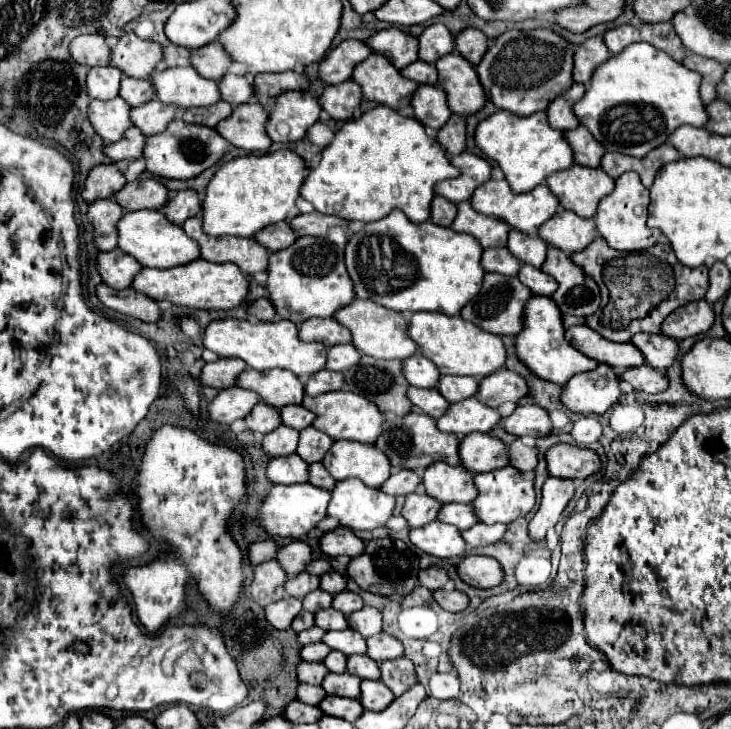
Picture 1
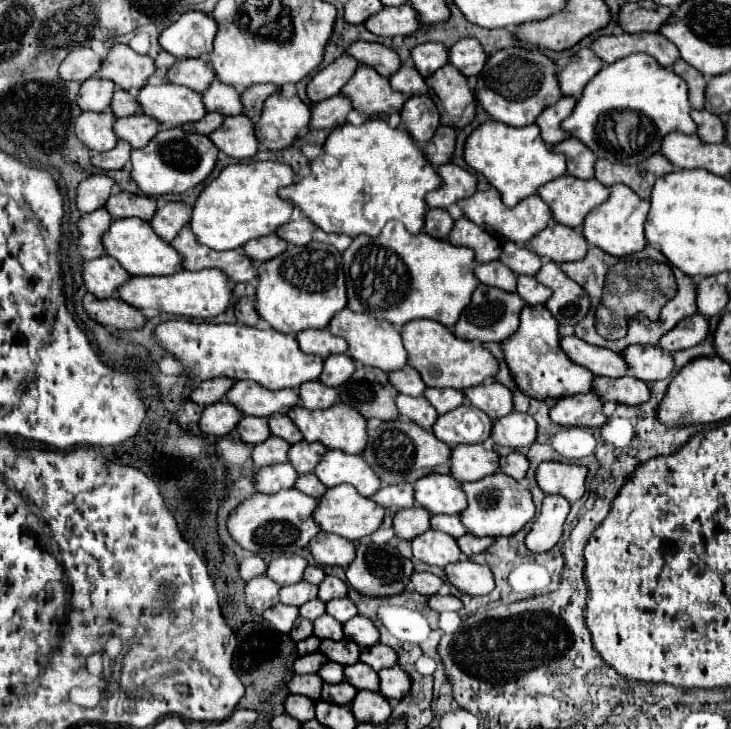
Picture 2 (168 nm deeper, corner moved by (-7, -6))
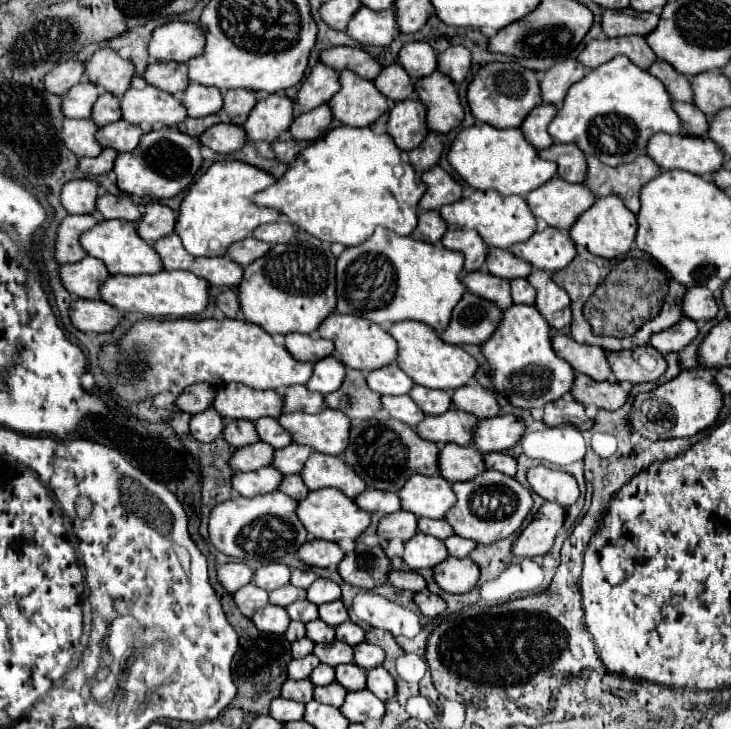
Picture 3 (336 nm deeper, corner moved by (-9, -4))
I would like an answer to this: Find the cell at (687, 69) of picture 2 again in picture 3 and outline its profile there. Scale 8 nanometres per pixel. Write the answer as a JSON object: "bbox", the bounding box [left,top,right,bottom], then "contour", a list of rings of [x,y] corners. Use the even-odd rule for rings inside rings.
{"bbox":[648,60,692,102],"contour":[[[656,60],[656,62],[648,68],[648,72],[654,74],[654,76],[666,86],[666,92],[670,94],[672,100],[692,102],[692,88],[690,88],[688,78],[682,76],[682,74],[678,74],[668,62]]]}

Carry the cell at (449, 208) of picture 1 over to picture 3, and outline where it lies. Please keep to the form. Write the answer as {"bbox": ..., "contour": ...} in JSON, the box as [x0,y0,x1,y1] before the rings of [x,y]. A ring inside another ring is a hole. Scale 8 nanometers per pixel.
{"bbox":[412,212,448,244],"contour":[[[420,212],[418,226],[412,232],[412,236],[418,238],[418,234],[420,234],[422,242],[436,244],[436,242],[440,242],[440,238],[444,236],[446,230],[448,230],[448,226],[446,226],[446,222],[442,220],[442,216],[438,212]]]}

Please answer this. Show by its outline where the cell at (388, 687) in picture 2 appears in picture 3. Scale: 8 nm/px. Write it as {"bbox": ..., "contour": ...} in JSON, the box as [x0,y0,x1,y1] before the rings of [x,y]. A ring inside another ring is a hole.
{"bbox":[366,666,396,702],"contour":[[[384,666],[368,670],[366,672],[366,690],[370,690],[374,696],[378,696],[380,700],[386,702],[396,692],[394,678],[384,670]]]}

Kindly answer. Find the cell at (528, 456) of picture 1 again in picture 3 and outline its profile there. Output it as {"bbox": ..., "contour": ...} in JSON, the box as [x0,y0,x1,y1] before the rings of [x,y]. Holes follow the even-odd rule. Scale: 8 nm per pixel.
{"bbox":[484,452,516,476],"contour":[[[490,452],[484,454],[484,462],[488,470],[498,470],[506,476],[514,476],[516,474],[516,458],[508,456],[506,452]]]}

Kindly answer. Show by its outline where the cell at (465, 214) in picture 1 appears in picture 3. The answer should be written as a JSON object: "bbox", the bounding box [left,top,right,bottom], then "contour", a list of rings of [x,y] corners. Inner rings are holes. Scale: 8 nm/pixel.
{"bbox":[442,230,486,270],"contour":[[[448,230],[442,238],[442,244],[448,250],[464,254],[464,270],[480,270],[486,258],[486,244],[474,230]]]}

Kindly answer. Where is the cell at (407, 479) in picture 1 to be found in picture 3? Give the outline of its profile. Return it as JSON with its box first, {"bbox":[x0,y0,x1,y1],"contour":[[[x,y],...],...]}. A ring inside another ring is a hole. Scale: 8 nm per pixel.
{"bbox":[354,488,400,514],"contour":[[[366,488],[362,494],[358,494],[358,498],[354,498],[354,502],[366,512],[392,514],[400,510],[400,500],[394,492],[382,492],[376,488]]]}

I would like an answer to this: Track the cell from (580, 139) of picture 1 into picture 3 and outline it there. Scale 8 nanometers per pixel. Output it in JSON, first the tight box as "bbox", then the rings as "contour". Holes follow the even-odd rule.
{"bbox":[538,144,586,182],"contour":[[[552,144],[538,156],[558,164],[558,176],[566,182],[582,182],[586,174],[586,156],[574,144]]]}

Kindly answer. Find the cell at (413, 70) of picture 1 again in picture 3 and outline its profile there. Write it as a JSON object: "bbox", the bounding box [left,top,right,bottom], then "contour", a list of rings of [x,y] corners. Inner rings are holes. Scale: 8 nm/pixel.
{"bbox":[374,64,414,102],"contour":[[[398,64],[382,68],[382,74],[378,74],[378,78],[374,80],[374,86],[378,86],[378,92],[384,94],[390,102],[400,102],[414,94],[414,84],[410,76]]]}

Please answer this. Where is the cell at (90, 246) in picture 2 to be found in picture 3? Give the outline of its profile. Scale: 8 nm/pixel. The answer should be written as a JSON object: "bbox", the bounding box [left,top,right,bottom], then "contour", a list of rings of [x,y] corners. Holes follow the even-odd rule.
{"bbox":[54,214,96,264],"contour":[[[90,214],[66,216],[58,226],[58,232],[54,238],[54,260],[58,264],[70,264],[70,262],[82,260],[86,252],[82,252],[78,238],[84,230],[90,230],[94,224],[96,220]]]}

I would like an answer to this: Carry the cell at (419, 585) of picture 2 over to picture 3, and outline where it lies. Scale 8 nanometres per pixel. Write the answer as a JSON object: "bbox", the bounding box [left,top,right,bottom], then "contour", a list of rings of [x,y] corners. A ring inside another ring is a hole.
{"bbox":[388,570,426,592],"contour":[[[390,570],[388,582],[394,584],[400,590],[410,590],[410,592],[420,592],[426,590],[426,580],[418,572],[404,572],[404,570]]]}

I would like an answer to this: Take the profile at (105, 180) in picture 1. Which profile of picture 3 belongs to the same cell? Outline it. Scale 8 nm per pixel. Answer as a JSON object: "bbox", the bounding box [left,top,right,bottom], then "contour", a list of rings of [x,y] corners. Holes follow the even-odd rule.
{"bbox":[60,180,100,214],"contour":[[[70,180],[62,188],[60,202],[68,214],[92,214],[96,210],[100,186],[92,180]]]}

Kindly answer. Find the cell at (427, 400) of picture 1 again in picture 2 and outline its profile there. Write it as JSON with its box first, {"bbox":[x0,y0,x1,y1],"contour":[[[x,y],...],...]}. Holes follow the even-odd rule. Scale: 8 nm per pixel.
{"bbox":[396,394,438,430],"contour":[[[400,394],[400,396],[396,398],[396,406],[398,406],[400,416],[410,418],[410,420],[416,422],[418,426],[422,426],[424,430],[430,430],[432,424],[436,422],[436,418],[438,418],[438,412],[428,404],[428,400],[426,400],[424,396],[414,398],[414,396]]]}

